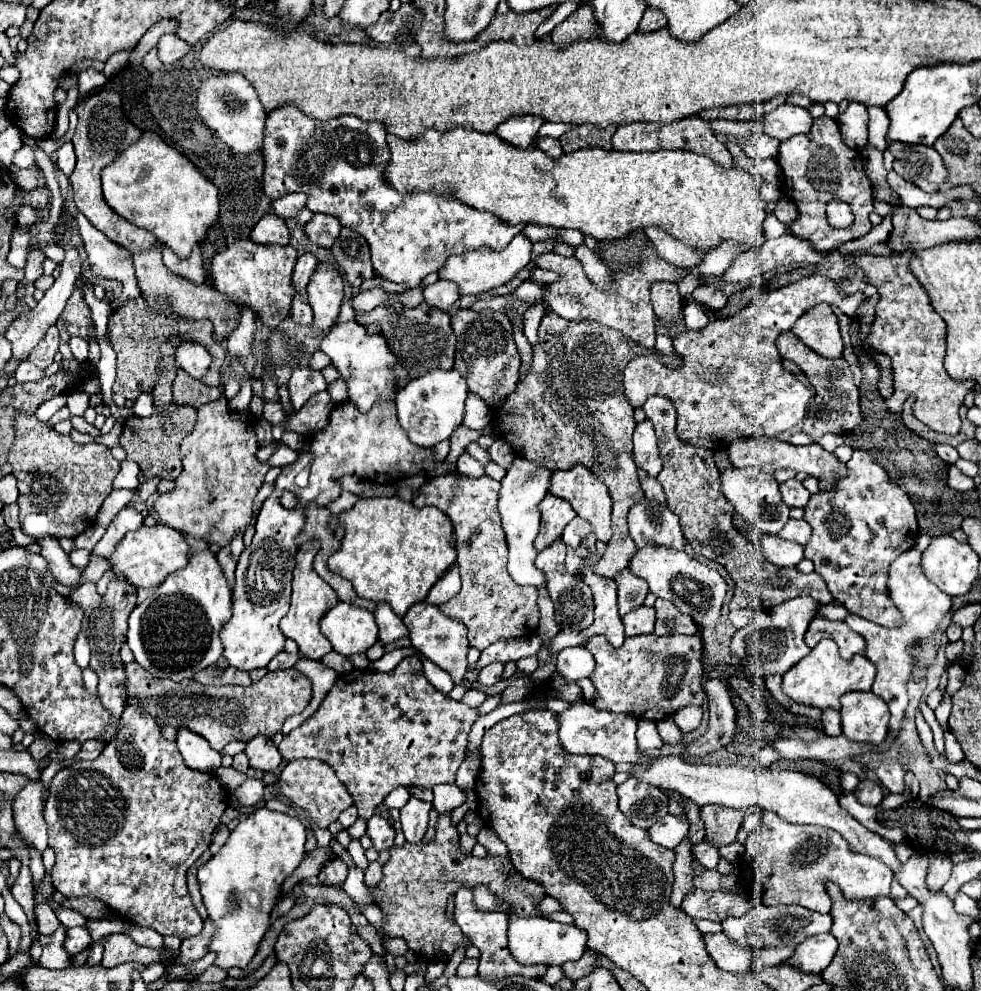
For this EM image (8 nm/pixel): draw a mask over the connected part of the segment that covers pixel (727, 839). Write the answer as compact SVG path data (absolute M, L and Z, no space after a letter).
M726 806L700 808L700 816L706 826L706 838L710 838L710 842L714 842L716 846L734 842L746 814L748 810L734 810Z

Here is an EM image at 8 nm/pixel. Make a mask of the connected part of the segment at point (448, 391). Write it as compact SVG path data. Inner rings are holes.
M430 370L420 378L410 380L396 398L398 420L408 432L408 438L418 446L436 446L448 440L464 420L464 402L468 396L466 380L454 370Z

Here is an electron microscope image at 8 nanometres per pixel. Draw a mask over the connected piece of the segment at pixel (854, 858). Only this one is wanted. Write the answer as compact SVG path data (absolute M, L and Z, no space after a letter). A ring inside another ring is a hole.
M764 812L760 828L746 840L744 868L762 890L766 906L798 904L812 912L830 912L828 894L820 894L826 880L838 884L848 900L864 900L876 896L890 896L892 870L872 856L854 852L848 842L834 830L824 826L798 826L782 820L774 812Z

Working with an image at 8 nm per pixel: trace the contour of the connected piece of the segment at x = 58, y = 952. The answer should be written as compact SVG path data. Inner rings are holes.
M60 928L52 936L42 936L42 958L40 958L40 966L50 968L50 970L70 966L72 956L64 948L64 932L66 930Z

